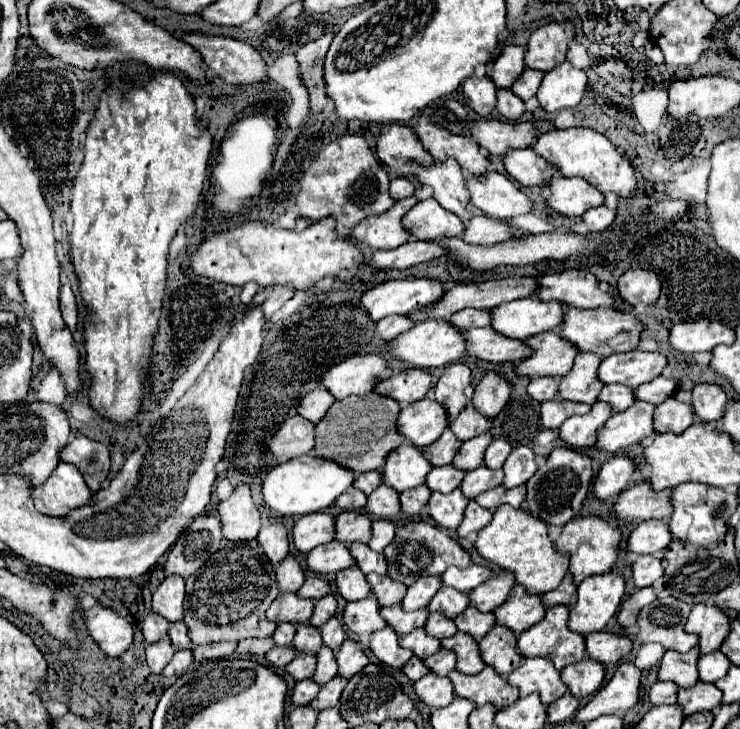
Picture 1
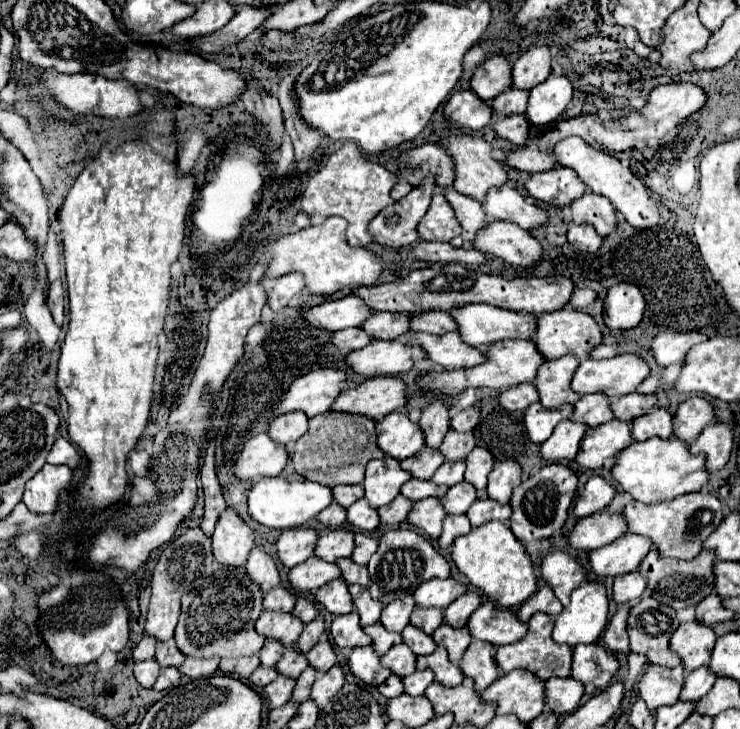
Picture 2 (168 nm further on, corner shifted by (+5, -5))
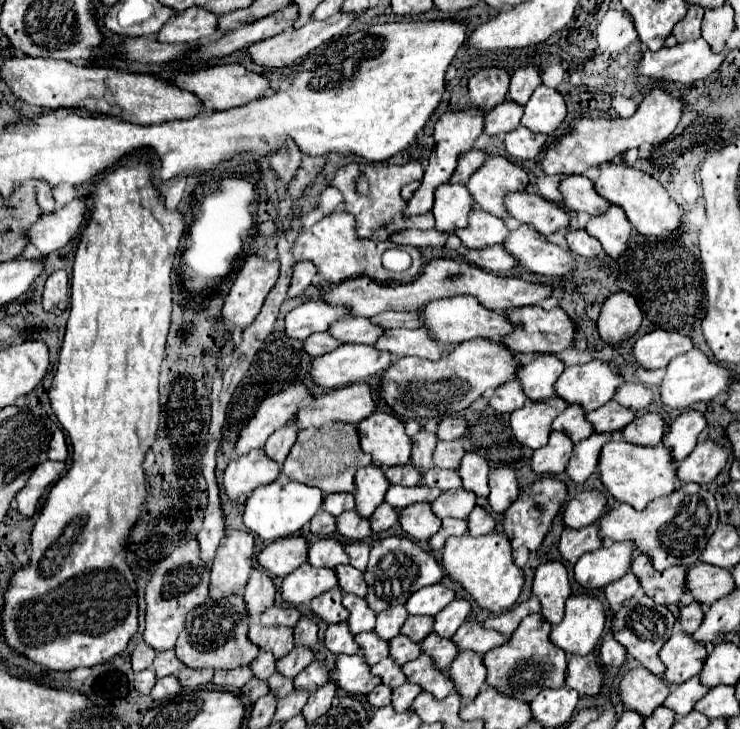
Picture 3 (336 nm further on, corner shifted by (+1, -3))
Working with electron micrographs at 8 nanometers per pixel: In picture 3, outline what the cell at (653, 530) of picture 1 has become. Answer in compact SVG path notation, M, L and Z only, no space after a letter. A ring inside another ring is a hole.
M612 542L610 546L602 546L594 552L586 552L574 568L574 578L584 588L602 588L618 578L622 578L632 564L632 556L636 544L626 542Z

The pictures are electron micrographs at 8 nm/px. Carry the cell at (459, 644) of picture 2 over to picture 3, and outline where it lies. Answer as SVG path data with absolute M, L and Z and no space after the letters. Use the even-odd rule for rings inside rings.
M432 632L428 638L424 638L422 652L434 658L438 670L446 672L458 654L458 646L454 642L450 642L450 638L442 638Z

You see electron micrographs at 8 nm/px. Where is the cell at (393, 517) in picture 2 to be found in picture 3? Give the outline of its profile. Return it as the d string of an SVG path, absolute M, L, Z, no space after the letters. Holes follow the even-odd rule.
M386 502L382 506L378 506L378 510L374 510L374 514L370 516L370 526L372 526L374 532L388 530L396 522L398 522L398 508L388 506Z

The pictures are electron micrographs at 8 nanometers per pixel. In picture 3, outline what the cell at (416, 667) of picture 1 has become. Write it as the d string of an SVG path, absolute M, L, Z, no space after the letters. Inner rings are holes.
M386 684L376 686L376 688L368 694L368 702L370 702L372 706L376 706L376 708L388 706L388 704L392 702L392 688L386 686Z

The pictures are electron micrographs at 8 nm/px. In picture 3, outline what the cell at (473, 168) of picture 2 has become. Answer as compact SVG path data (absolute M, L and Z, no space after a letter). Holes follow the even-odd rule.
M486 152L486 162L470 176L466 188L470 190L478 208L506 220L508 214L502 206L504 194L524 190L526 184L528 174L522 168L514 166L500 154Z

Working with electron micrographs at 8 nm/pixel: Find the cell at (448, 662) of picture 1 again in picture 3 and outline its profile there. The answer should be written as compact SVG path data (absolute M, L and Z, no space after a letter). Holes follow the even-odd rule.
M406 682L402 684L400 688L394 690L394 698L392 698L392 704L394 708L400 712L400 710L406 710L412 706L414 698L420 694L420 686L418 684L412 684L412 682Z

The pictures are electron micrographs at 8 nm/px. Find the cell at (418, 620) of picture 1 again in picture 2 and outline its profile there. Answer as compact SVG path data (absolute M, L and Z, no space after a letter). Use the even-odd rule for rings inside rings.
M382 624L366 626L364 632L370 634L372 648L374 648L374 652L378 652L378 656L384 656L394 644L400 644L402 642L402 636L398 632L386 632Z

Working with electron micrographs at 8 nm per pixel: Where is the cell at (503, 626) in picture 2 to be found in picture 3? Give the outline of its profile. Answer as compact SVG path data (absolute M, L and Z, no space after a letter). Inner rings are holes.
M472 620L472 622L464 622L458 628L458 632L452 636L452 640L460 650L474 650L478 654L486 654L488 650L506 644L510 636L496 630L488 630L480 622Z

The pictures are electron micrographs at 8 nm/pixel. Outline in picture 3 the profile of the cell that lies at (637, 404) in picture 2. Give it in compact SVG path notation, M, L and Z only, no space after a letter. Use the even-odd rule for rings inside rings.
M610 400L602 408L592 410L586 416L594 424L594 432L612 432L622 430L626 424L630 424L636 418L636 412L618 404L616 400Z

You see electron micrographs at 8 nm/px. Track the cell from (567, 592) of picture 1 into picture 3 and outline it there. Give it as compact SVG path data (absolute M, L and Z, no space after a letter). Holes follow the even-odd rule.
M532 596L530 600L514 606L512 610L500 614L500 616L494 616L494 618L488 618L484 622L486 628L492 628L492 630L498 630L502 634L514 634L514 630L518 628L518 624L522 622L522 618L526 618L528 614L534 614L534 612L540 612L542 606L538 602L536 596Z

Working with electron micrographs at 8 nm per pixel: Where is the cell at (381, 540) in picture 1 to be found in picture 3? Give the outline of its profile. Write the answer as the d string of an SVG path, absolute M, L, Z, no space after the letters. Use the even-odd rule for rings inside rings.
M348 542L346 544L346 552L350 556L350 564L358 570L364 570L368 564L368 552L370 552L370 544L366 542Z

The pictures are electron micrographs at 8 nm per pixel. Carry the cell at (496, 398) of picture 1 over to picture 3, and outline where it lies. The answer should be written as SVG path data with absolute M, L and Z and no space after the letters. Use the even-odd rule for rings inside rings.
M446 416L438 426L440 440L456 440L466 432L466 418L462 416Z

